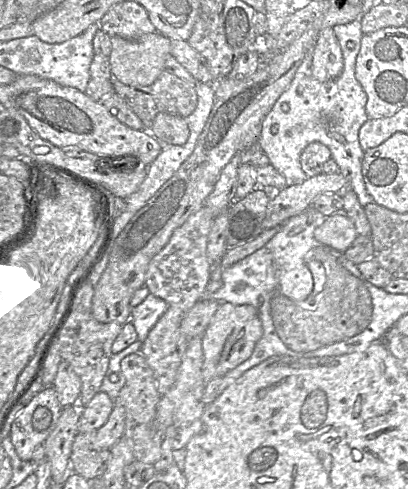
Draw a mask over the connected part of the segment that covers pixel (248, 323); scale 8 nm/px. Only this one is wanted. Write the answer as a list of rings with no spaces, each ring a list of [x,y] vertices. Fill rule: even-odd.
[[[219,302],[218,309],[211,318],[202,337],[202,377],[204,383],[207,384],[215,377],[223,377],[248,359],[262,334],[262,324],[254,306]]]

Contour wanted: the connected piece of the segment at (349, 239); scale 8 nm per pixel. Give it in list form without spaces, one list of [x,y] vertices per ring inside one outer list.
[[[344,212],[325,218],[314,231],[314,238],[324,246],[345,252],[358,236],[355,226]]]

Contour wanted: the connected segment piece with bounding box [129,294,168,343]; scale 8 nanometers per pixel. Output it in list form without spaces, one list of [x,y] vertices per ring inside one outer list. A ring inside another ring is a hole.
[[[149,294],[139,305],[131,309],[129,321],[137,332],[137,341],[143,342],[152,327],[167,310],[167,303],[152,294]]]

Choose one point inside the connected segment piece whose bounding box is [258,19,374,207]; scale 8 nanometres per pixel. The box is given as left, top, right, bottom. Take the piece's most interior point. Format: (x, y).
(332, 113)

